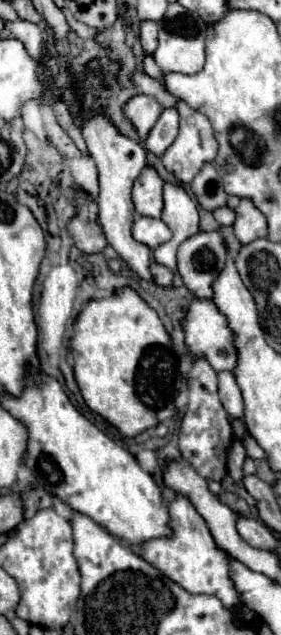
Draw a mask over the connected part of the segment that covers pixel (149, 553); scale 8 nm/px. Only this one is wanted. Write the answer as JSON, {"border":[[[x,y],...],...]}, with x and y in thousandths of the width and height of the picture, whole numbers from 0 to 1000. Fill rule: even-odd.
{"border":[[[658,783],[616,786],[594,798],[601,798],[601,830],[616,843],[502,855],[495,874],[530,890],[566,896],[587,909],[644,921],[658,931],[765,937],[772,943],[786,943],[801,959],[815,962],[843,959],[858,943],[829,928],[829,915],[815,915],[815,887],[808,887],[815,877],[794,865],[765,858],[730,820],[715,820],[715,811],[687,802],[687,795]]]}

